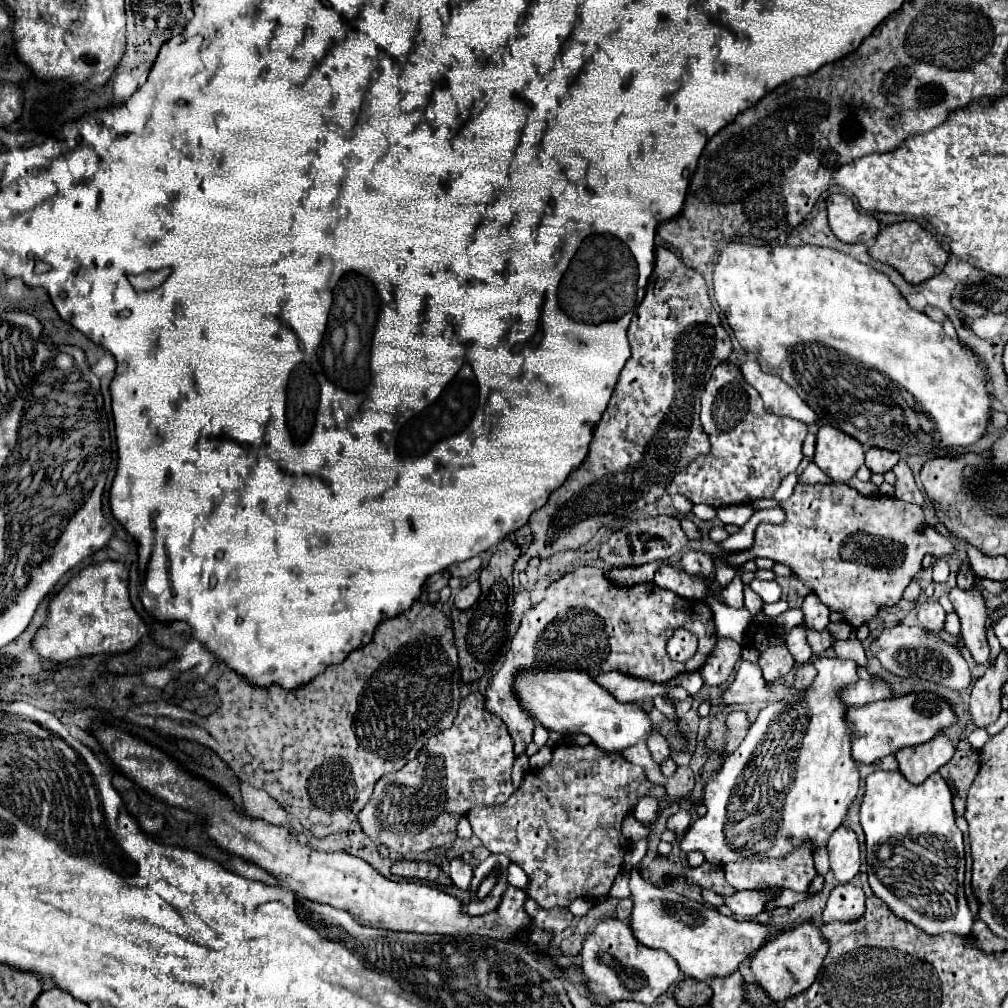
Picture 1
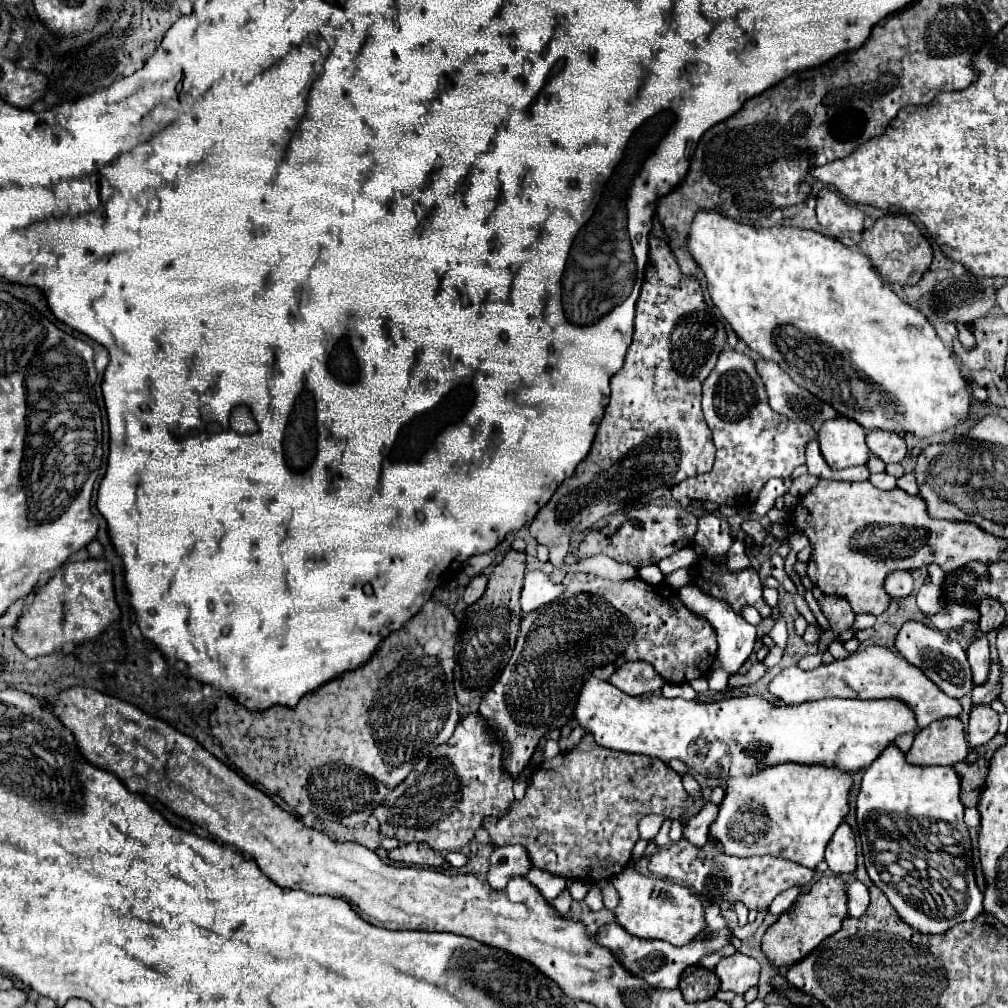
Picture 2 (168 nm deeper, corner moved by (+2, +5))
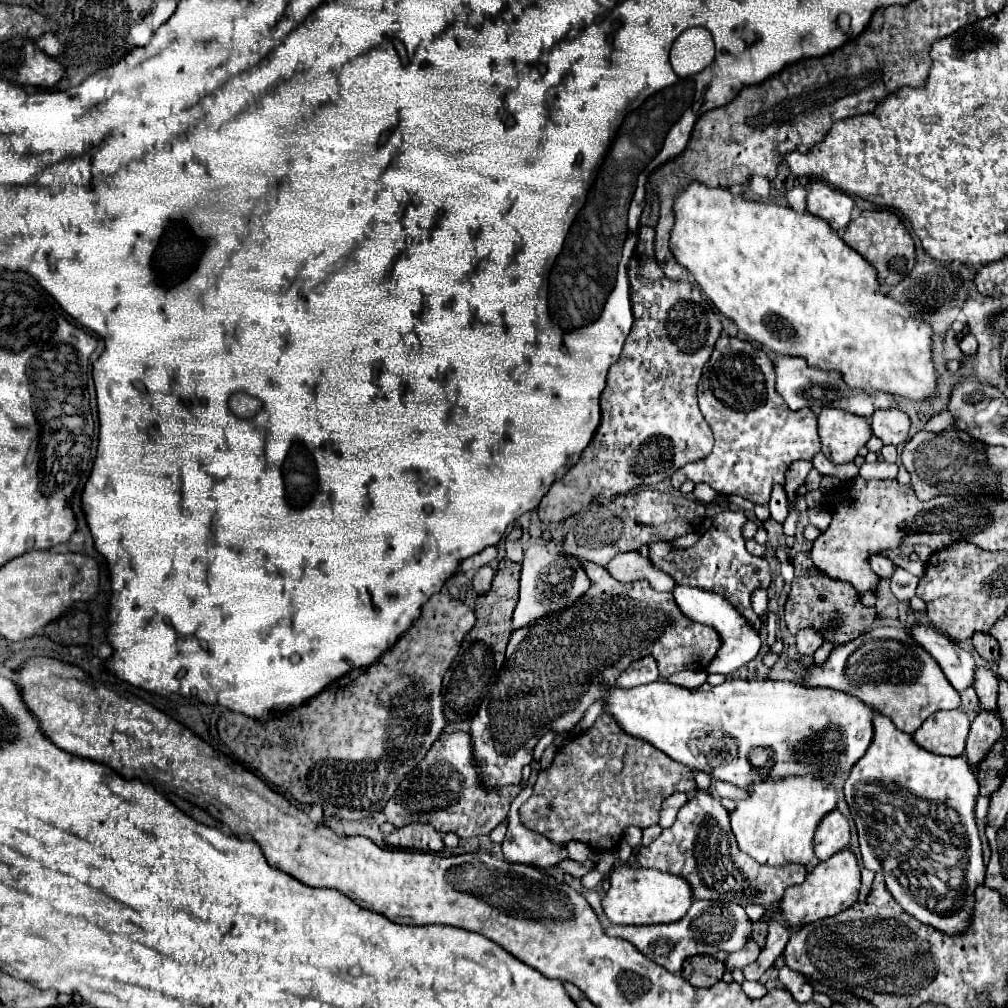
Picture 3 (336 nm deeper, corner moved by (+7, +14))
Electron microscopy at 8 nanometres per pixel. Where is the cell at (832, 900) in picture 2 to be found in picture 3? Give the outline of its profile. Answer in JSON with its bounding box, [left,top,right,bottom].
[779,849,861,927]

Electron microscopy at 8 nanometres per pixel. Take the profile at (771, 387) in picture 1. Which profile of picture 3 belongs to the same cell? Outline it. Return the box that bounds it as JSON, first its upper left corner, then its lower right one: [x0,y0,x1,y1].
[773,357,895,417]

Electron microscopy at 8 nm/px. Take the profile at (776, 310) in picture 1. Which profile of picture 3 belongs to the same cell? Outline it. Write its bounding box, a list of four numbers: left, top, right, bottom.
[671,183,937,401]

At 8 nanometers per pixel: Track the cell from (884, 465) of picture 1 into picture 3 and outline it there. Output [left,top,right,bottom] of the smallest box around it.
[871,409,909,445]

